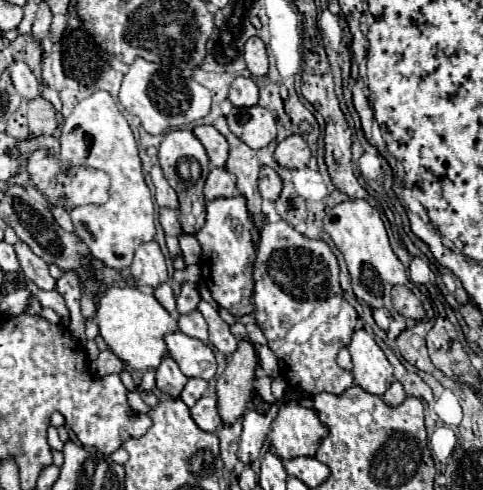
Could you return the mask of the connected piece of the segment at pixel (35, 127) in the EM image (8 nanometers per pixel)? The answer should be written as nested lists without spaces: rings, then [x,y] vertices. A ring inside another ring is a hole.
[[[41,95],[29,101],[29,107],[41,107],[39,111],[35,109],[35,113],[31,113],[29,117],[29,129],[31,135],[49,135],[57,129],[57,121],[55,121],[55,107],[43,99]]]

